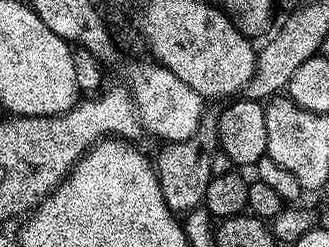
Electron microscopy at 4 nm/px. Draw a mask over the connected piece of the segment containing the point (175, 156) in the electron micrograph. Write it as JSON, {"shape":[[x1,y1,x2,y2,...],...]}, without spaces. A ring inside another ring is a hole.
{"shape":[[213,110,206,111,201,117,199,126,191,138,183,142,165,144,162,152,155,156,157,181,163,190,163,198,172,212,186,214,198,207,204,201,205,191,213,181,213,155,218,152,217,143,217,118,218,113]]}

